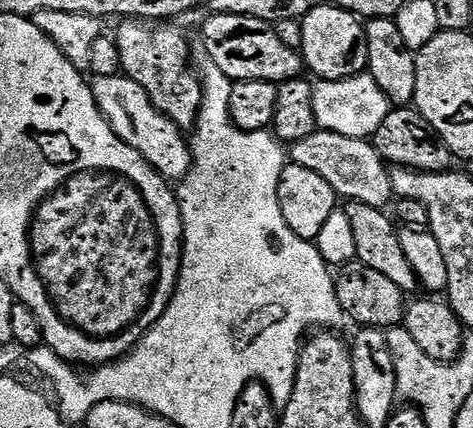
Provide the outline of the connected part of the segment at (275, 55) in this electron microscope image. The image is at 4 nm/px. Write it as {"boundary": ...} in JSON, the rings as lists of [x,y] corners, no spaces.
{"boundary":[[[251,16],[209,17],[211,20],[202,28],[202,40],[210,60],[222,71],[221,75],[230,82],[267,80],[279,85],[283,80],[297,80],[300,56],[291,45],[277,37],[275,29],[262,20]]]}

